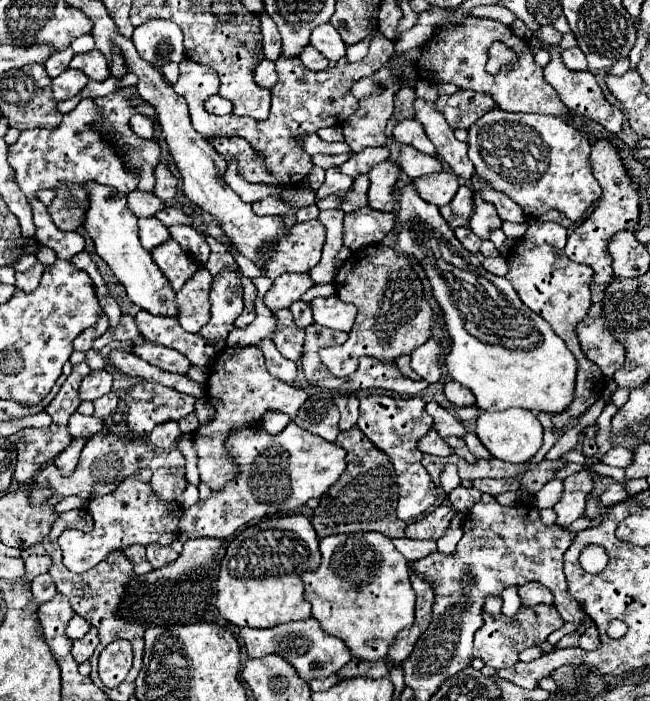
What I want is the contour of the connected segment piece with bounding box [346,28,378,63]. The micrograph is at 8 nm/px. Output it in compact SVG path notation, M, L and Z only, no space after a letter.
M376 28L366 39L347 47L346 56L350 63L362 60L368 53L368 48L371 40L378 34Z

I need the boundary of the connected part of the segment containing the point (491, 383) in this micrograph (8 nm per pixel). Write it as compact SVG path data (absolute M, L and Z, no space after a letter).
M408 185L400 195L398 245L402 253L410 253L420 261L430 279L434 297L444 311L446 331L452 339L450 353L446 355L446 369L450 371L454 381L462 383L474 393L478 409L504 411L510 407L522 407L528 411L542 411L552 415L568 409L574 397L576 359L568 351L566 343L542 317L538 317L520 301L506 277L496 277L482 269L480 259L460 245L454 231L440 215L438 207L420 199L414 185Z

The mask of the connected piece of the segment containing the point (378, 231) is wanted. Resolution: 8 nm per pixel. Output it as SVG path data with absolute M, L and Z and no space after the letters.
M362 207L344 217L344 245L358 251L372 241L382 241L396 225L394 213L378 213L372 207Z

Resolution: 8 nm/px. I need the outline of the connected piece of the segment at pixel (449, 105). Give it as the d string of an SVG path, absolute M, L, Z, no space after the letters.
M458 89L454 95L438 97L436 105L452 129L470 129L488 109L496 107L496 101L484 93Z

